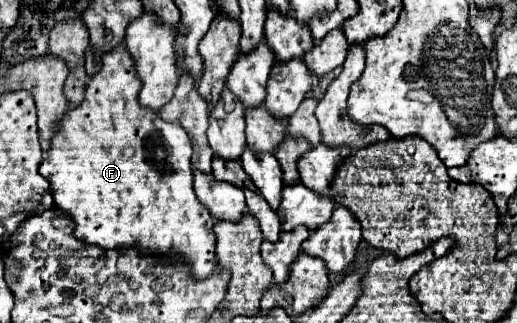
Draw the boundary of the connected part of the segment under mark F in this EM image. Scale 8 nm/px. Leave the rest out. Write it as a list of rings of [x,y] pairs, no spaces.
[[[125,44],[105,52],[103,66],[91,76],[83,102],[63,114],[49,142],[49,150],[43,154],[39,174],[51,182],[55,206],[75,220],[75,236],[85,244],[95,244],[105,250],[139,248],[163,256],[179,256],[193,268],[195,278],[203,280],[215,268],[215,234],[213,216],[193,192],[193,148],[189,136],[179,124],[165,122],[159,112],[143,108],[139,104],[139,92],[141,80],[135,74],[135,64]]]

